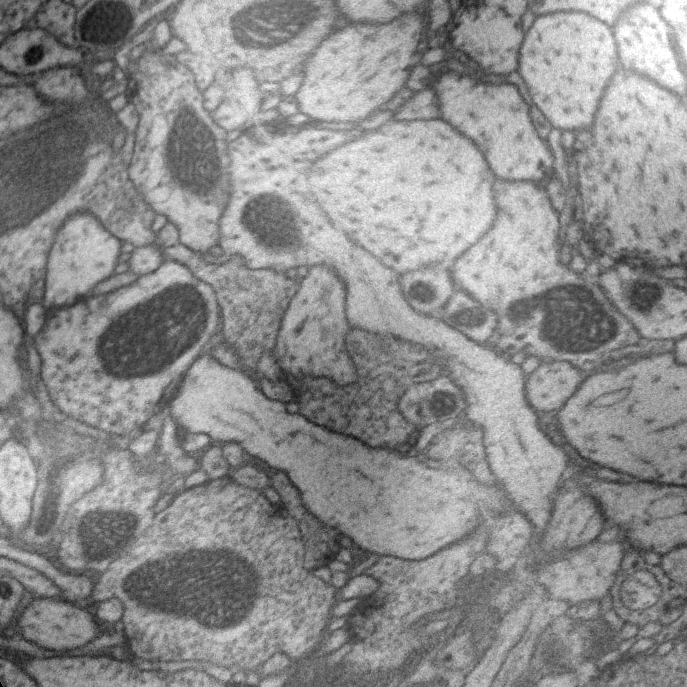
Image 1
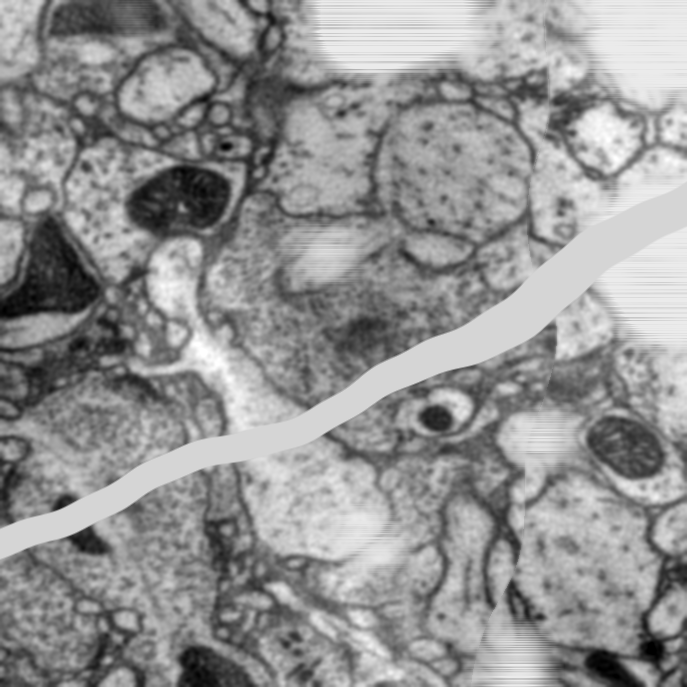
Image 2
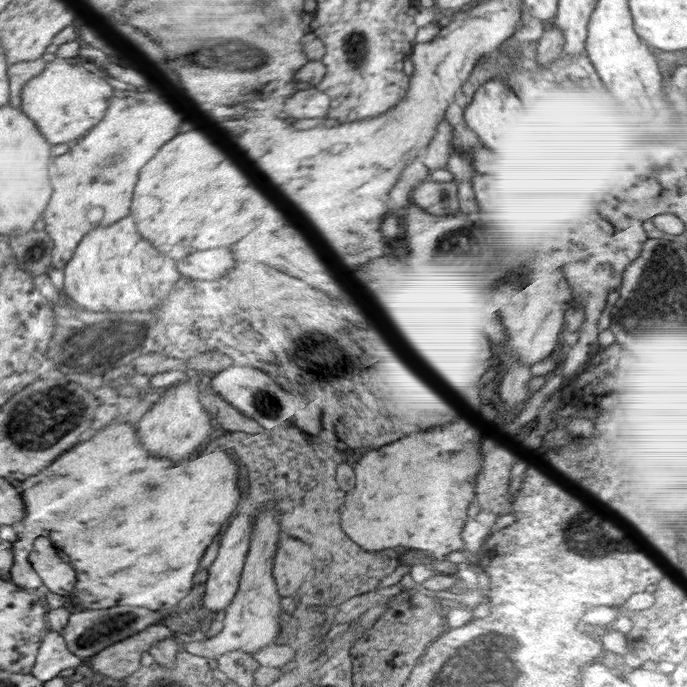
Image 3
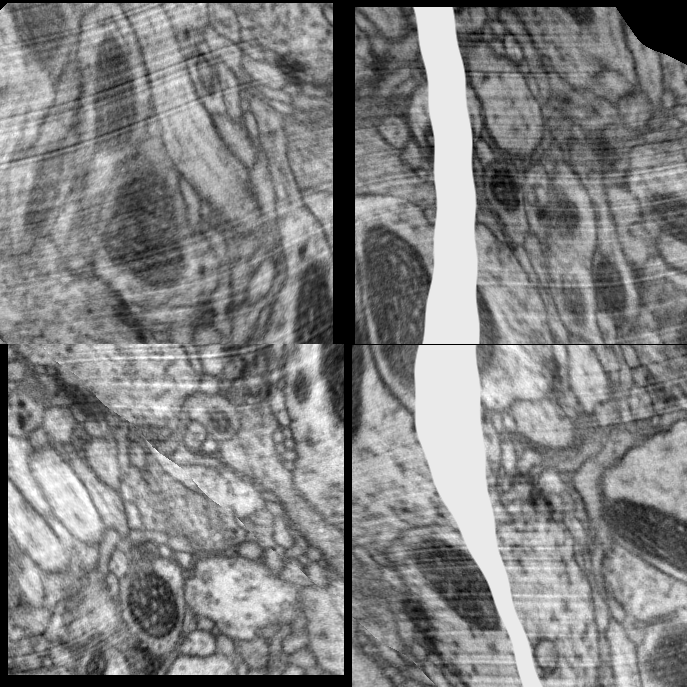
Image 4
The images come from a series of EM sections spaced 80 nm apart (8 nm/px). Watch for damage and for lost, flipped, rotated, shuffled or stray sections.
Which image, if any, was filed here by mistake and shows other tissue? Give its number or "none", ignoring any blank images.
4

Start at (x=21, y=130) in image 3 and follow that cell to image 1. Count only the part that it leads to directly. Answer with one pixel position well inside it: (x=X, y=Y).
(x=563, y=64)

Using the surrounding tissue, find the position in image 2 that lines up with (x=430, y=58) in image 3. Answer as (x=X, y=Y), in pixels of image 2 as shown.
(x=250, y=31)

